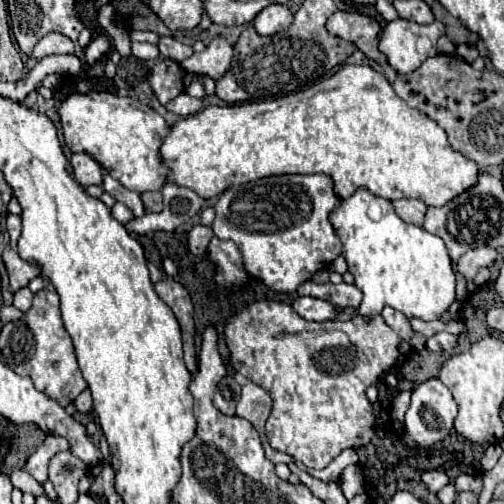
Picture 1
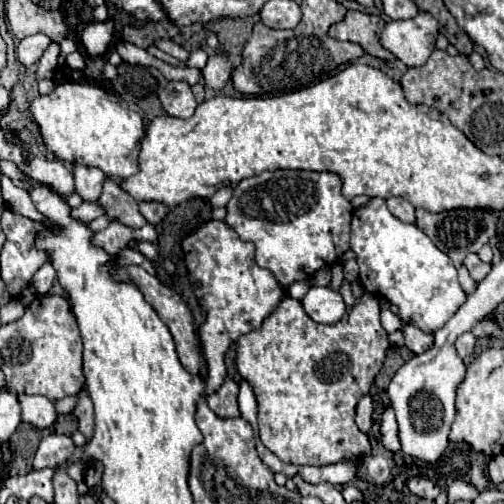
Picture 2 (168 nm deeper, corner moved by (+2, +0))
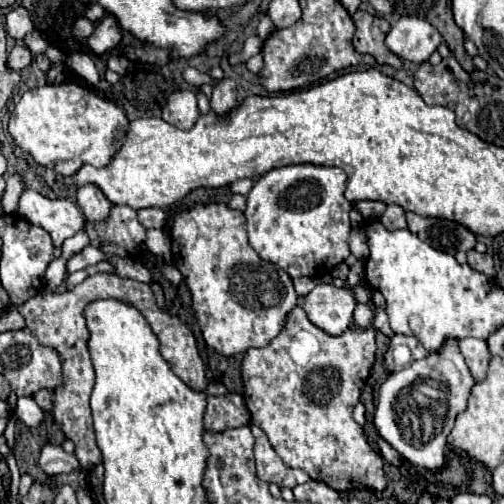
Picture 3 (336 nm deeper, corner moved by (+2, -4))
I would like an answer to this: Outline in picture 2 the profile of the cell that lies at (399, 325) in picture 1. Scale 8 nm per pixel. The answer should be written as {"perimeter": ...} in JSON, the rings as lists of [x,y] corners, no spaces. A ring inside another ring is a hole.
{"perimeter":[[[405,325],[403,333],[405,333],[405,347],[411,353],[423,353],[423,351],[427,351],[427,349],[433,347],[433,335],[423,333],[415,325]]]}

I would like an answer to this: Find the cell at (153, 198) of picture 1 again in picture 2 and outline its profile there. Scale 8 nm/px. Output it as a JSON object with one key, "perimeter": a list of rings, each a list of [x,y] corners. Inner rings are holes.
{"perimeter":[[[141,201],[139,211],[147,219],[147,223],[157,225],[157,223],[161,223],[165,219],[165,215],[169,213],[169,207],[163,205],[163,203],[155,203],[155,201]]]}

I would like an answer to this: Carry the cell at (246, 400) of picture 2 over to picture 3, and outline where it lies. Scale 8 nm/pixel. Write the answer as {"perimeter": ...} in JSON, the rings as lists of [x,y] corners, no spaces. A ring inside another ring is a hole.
{"perimeter":[[[249,425],[255,435],[255,463],[257,463],[257,475],[265,483],[279,483],[279,487],[297,487],[307,483],[311,477],[303,469],[291,469],[287,467],[279,455],[273,451],[273,447],[267,441],[267,435],[257,427]]]}

